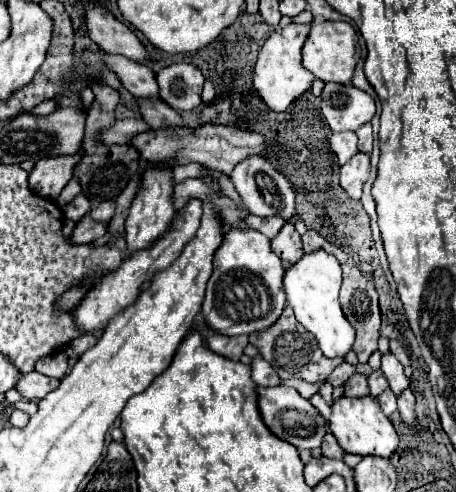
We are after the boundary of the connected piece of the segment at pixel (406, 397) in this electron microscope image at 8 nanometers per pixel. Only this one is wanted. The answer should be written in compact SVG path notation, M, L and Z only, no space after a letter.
M410 388L402 390L402 394L398 396L398 412L406 424L414 424L414 420L416 420L414 418L414 404L416 404L416 400L414 400L412 390Z

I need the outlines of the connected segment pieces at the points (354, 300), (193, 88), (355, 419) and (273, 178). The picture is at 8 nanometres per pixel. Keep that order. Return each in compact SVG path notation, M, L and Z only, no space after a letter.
M308 230L302 236L302 244L304 244L304 252L314 252L314 250L326 250L328 254L336 256L336 260L342 266L342 274L344 274L344 282L342 282L342 290L340 290L340 304L342 304L342 312L348 318L348 322L354 326L356 330L356 344L354 344L354 352L360 360L360 364L366 364L368 358L372 356L372 352L378 348L378 330L380 330L380 308L378 308L378 294L374 288L374 282L368 280L366 276L362 276L362 272L358 270L356 264L352 264L350 256L344 254L340 248L328 244L318 232Z
M186 62L166 66L156 76L160 100L174 110L194 110L202 104L202 72Z
M342 396L340 400L336 400L332 404L330 430L346 454L390 458L398 448L398 434L396 434L392 422L380 412L378 400L372 400L370 396L362 396L362 398Z
M248 158L244 160L244 164L236 166L232 176L230 176L232 184L236 186L236 192L240 194L244 206L250 210L250 214L254 216L280 216L284 222L290 222L294 218L294 190L290 186L290 182L284 178L284 174L280 174L266 158Z

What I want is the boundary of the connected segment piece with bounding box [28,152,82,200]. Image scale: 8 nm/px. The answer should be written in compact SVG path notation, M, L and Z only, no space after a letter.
M82 152L76 156L54 156L36 162L34 170L28 176L28 186L34 194L48 200L56 200L62 188L72 180L72 170Z

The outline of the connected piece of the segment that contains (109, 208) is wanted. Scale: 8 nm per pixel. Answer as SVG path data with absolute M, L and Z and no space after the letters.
M102 202L98 208L94 208L90 214L94 220L100 220L100 222L108 222L112 216L114 216L114 210L116 210L116 204L114 202Z

